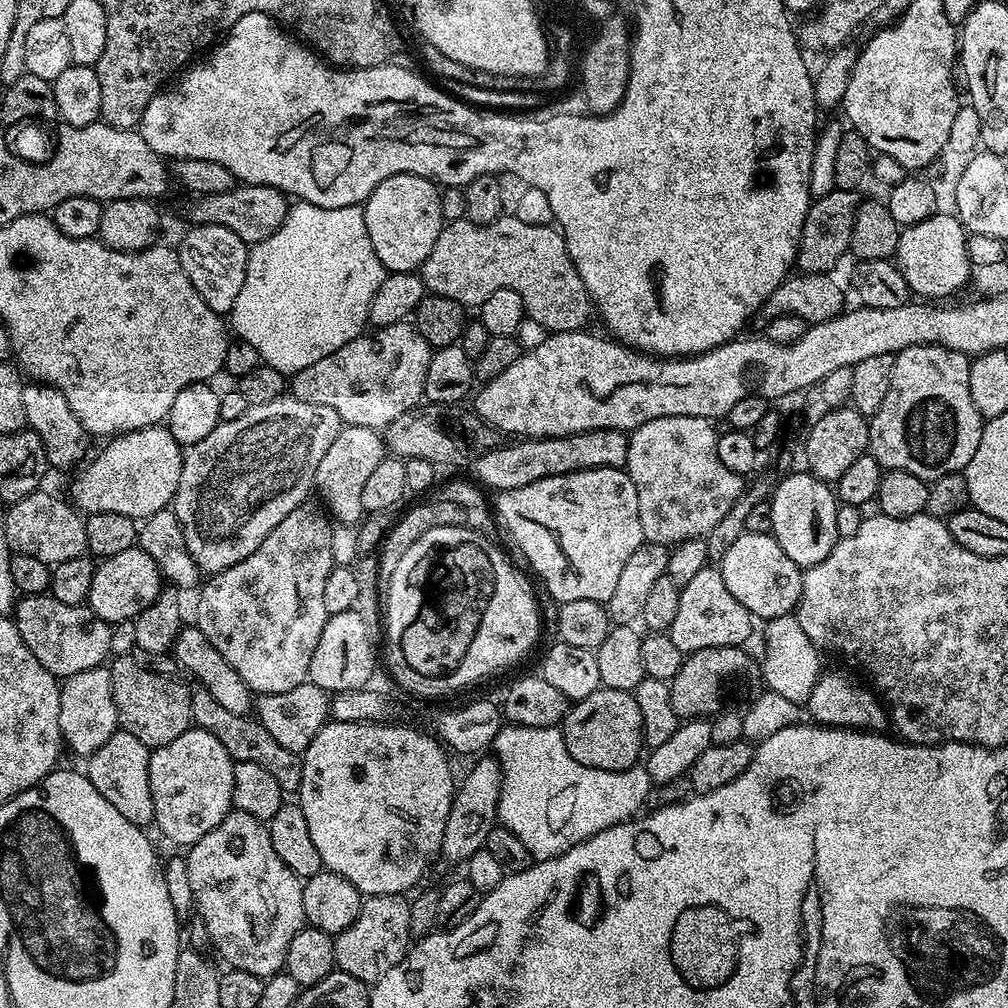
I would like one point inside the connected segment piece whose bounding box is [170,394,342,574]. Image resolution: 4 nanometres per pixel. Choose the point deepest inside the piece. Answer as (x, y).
(237, 484)

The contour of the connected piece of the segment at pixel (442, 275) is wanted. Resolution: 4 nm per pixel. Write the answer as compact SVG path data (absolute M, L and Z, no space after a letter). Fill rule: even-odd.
M502 214L490 224L475 224L473 220L467 218L447 221L444 229L438 234L438 242L434 242L434 250L430 250L426 262L420 265L418 275L421 278L421 282L424 283L425 289L427 289L431 295L453 299L454 302L458 302L465 306L479 306L482 302L486 302L486 298L490 298L490 294L494 294L494 290L515 290L515 292L522 298L527 319L538 322L549 333L579 332L587 329L589 327L588 319L590 319L591 316L594 316L592 296L586 290L586 286L582 282L582 278L578 274L578 270L574 266L574 262L566 250L566 242L564 241L563 232L546 224L527 224L526 222L519 220L514 214Z

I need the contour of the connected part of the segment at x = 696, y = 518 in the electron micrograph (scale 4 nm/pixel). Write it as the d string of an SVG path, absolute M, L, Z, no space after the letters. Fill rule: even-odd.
M675 416L674 418L654 418L654 422L646 422L642 426L633 428L628 437L628 462L626 471L630 479L634 482L634 490L638 490L638 518L642 518L642 534L645 541L650 544L663 544L665 546L675 546L681 544L684 540L694 540L704 538L708 532L714 530L714 526L722 521L723 515L735 504L735 500L739 498L742 491L741 485L724 484L724 468L718 450L716 449L717 433L704 432L700 436L700 428L702 421L698 418L690 418L689 416Z

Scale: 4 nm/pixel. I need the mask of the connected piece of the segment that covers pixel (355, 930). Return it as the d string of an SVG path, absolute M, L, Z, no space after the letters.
M382 894L361 899L358 918L346 930L335 933L332 945L336 968L358 978L363 984L373 985L386 970L398 966L407 954L413 939L410 930L410 903L403 895Z

